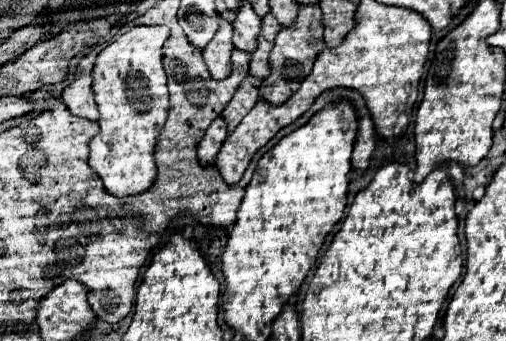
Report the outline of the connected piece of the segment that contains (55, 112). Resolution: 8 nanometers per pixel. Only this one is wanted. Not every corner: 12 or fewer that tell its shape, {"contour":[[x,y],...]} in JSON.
{"contour":[[48,98],[50,110],[34,116],[36,146],[50,156],[88,158],[98,124],[70,114]]}

